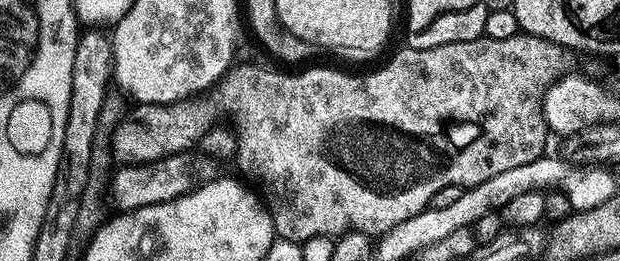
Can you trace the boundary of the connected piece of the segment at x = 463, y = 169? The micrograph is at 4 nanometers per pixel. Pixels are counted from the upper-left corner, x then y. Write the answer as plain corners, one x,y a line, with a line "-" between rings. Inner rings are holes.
520,32
511,39
491,39
482,35
474,41
443,43
430,49
402,47
382,69
377,69
374,73
344,73
341,69
305,68
300,71
276,73
273,69
260,69
257,65
245,65
242,69
233,67
216,82
215,89
221,93
215,94
214,97
194,95
183,101
173,101
169,105
138,104
133,107
137,109
131,110
118,123
117,130
113,133
113,153
118,157
118,162
141,165
144,161
158,161
176,153
192,150
192,145
194,148
200,142
201,136
218,124
218,109
223,116
233,120
232,132
237,143
235,162
237,161
238,167
241,168
240,176
259,190
273,220
273,232
278,238
300,243
307,239
315,239
315,235
336,239
346,231
380,235
391,231
393,227
399,227
399,223
403,223
405,219
411,219
424,209
430,208
435,191
443,191
443,187
478,185
483,183
483,179
491,179
491,175
500,175
510,167
523,167
523,163
539,159
546,152
545,140
550,140
551,137
549,127
545,124
545,93
570,72
569,55
570,50
562,45

